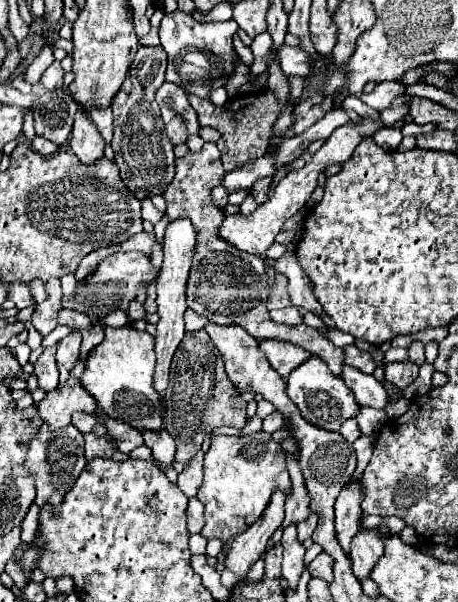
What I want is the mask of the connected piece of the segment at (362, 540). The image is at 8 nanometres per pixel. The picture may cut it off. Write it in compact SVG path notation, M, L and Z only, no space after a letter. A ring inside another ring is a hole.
M365 530L357 532L351 540L351 560L353 560L353 574L357 580L365 580L371 576L377 560L383 556L383 542L377 532Z

